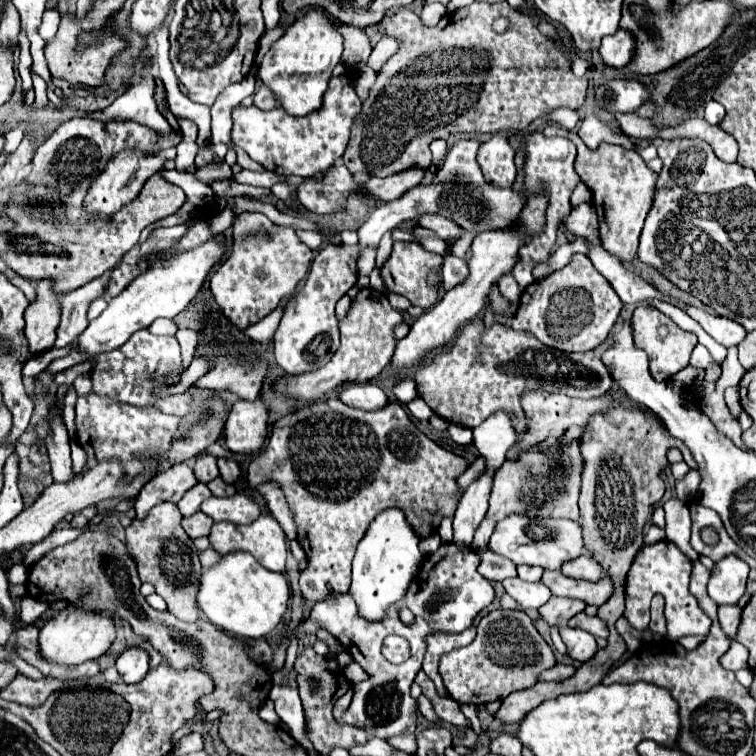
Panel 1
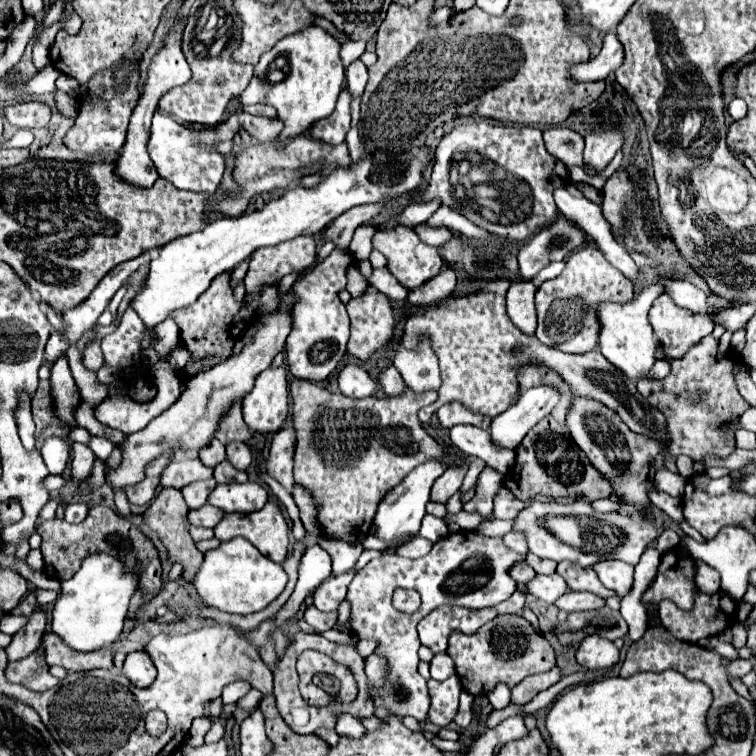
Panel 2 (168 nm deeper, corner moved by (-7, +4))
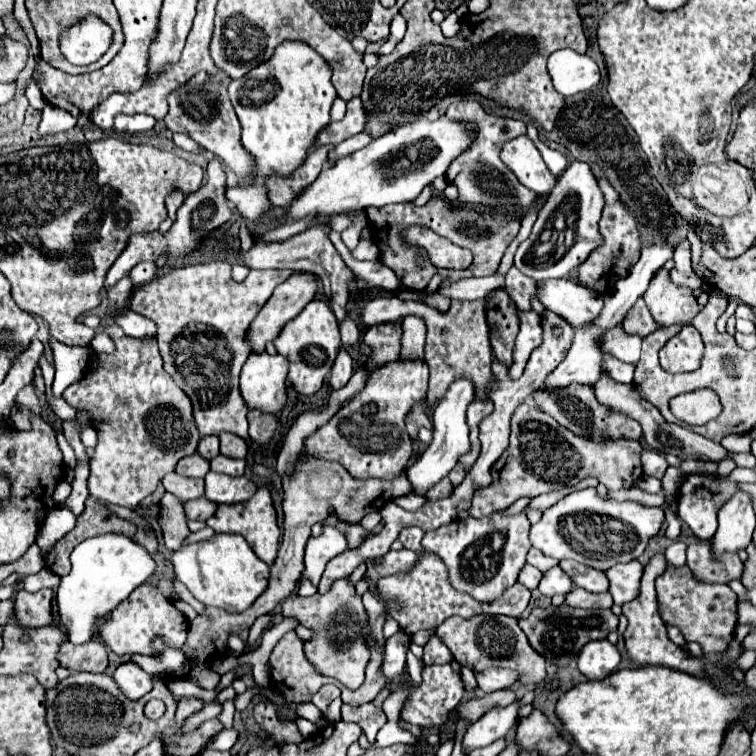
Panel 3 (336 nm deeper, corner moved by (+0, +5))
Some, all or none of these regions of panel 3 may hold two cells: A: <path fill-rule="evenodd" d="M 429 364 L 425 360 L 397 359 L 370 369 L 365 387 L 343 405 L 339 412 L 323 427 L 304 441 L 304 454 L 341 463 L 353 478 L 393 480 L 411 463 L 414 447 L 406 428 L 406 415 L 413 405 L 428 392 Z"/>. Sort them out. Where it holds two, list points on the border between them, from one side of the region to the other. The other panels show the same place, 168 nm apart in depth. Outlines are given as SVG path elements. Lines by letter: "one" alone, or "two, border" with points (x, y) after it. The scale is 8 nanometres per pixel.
A: one

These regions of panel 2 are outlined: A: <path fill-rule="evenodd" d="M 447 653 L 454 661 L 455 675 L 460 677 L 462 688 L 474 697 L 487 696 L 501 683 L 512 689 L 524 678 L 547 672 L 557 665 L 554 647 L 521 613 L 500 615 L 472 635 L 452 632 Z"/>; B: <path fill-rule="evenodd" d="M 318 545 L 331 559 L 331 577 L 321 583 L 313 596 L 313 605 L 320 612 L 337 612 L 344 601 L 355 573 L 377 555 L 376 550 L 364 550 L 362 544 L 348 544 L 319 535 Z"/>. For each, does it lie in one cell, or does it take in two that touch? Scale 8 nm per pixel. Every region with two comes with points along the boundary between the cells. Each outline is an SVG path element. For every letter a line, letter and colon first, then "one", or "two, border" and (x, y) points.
A: one
B: two, border (363, 549), (359, 558), (350, 569), (339, 572), (331, 577)

